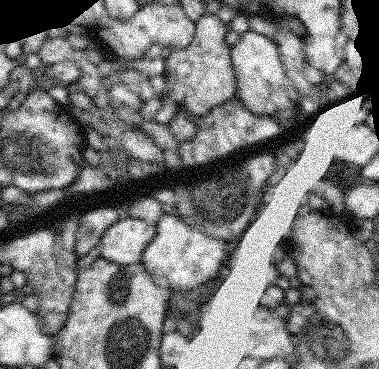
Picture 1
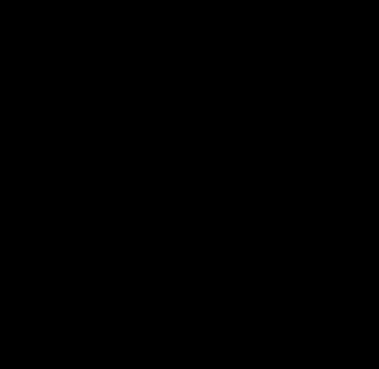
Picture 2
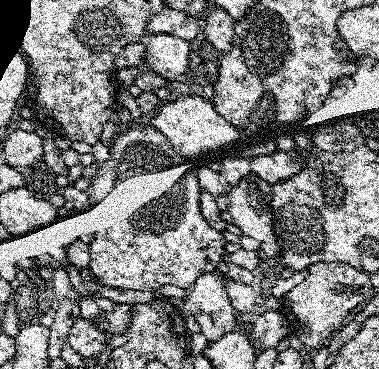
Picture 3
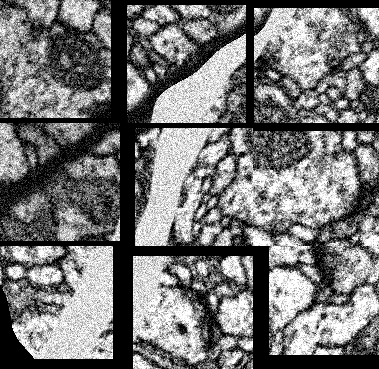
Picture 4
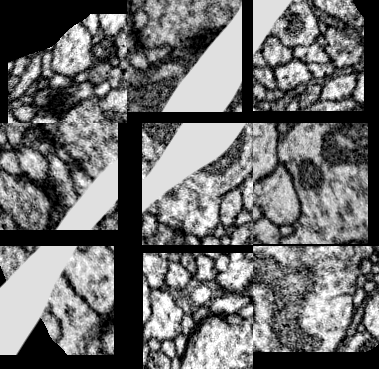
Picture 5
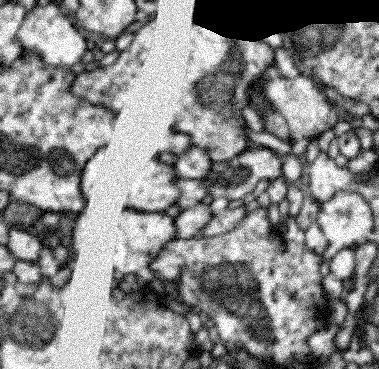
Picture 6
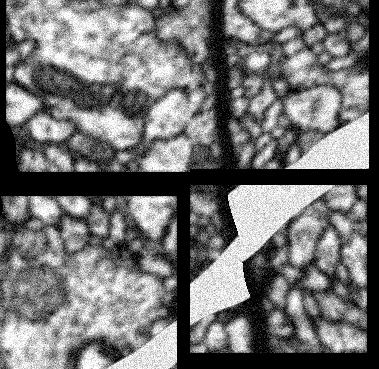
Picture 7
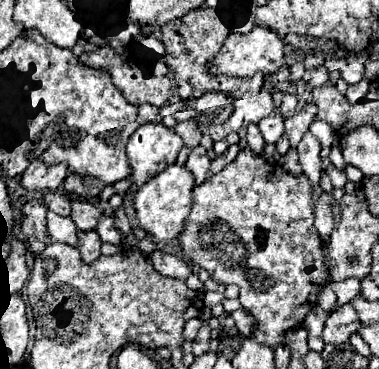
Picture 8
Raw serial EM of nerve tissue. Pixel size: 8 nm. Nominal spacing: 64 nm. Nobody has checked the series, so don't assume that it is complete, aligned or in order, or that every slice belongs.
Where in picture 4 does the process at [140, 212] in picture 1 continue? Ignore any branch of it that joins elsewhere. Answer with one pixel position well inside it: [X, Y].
[154, 136]

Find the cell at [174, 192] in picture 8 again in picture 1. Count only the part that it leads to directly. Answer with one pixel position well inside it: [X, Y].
[180, 258]

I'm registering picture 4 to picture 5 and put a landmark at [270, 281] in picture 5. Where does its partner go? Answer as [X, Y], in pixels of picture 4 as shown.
[78, 203]

